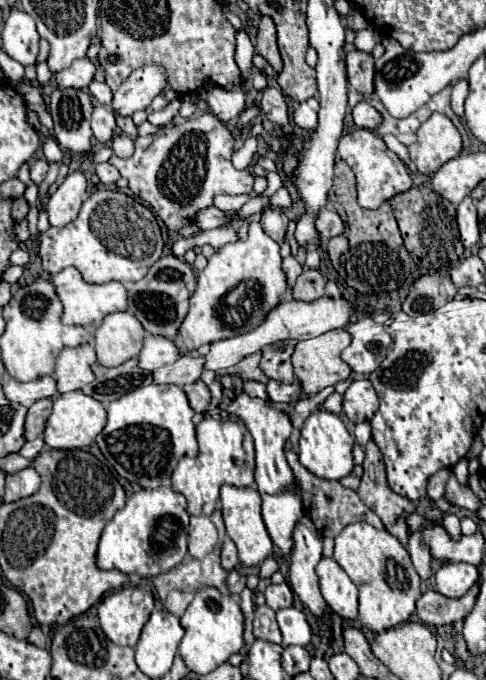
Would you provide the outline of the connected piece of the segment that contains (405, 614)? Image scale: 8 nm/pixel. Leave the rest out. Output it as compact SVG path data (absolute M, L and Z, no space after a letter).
M355 522L355 524L347 524L343 528L343 532L335 538L335 554L333 558L339 562L339 566L349 574L349 578L355 582L355 586L359 588L359 624L363 628L369 628L373 632L379 630L387 630L393 628L397 624L407 622L413 614L415 614L415 602L421 596L421 578L415 572L409 552L405 550L405 546L387 530L377 530L367 522Z

